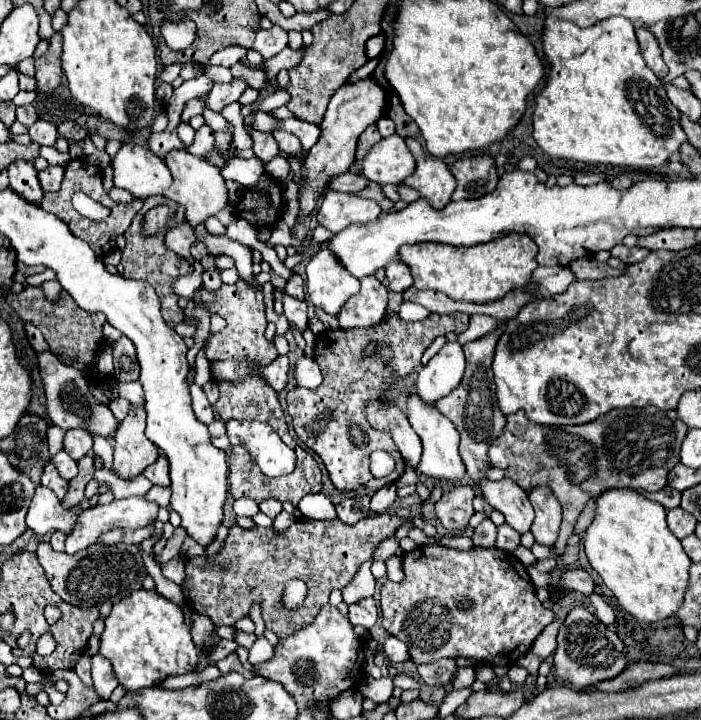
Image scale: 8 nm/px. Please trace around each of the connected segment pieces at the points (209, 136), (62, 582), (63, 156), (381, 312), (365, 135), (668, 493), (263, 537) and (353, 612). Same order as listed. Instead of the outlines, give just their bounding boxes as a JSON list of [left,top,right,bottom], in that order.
[[188,124,214,158],[36,542,148,606],[39,146,70,166],[338,276,388,328],[356,124,382,160],[637,486,681,510],[184,512,436,636],[348,598,378,630]]

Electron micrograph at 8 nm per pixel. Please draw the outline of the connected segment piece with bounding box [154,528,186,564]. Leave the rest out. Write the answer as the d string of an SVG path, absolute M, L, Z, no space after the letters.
M176 528L174 530L174 536L168 540L168 544L164 546L164 550L160 552L160 554L156 554L154 558L156 558L156 562L158 564L166 564L168 560L172 560L174 556L178 556L180 554L180 546L182 546L182 542L184 542L184 538L186 538L186 532L182 530L182 528Z

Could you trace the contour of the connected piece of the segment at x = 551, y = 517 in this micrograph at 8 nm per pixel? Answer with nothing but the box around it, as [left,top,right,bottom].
[528,486,562,546]

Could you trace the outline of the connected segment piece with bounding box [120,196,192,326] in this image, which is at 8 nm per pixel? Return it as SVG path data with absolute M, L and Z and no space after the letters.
M154 196L154 198L146 198L144 200L144 206L140 208L140 212L136 214L136 218L132 220L130 228L126 230L126 248L122 252L122 266L124 266L124 278L132 278L132 280L144 280L144 282L150 282L150 286L154 286L156 294L158 294L158 300L160 300L160 306L162 306L162 318L166 320L168 326L176 326L182 322L182 316L184 312L178 308L178 296L172 292L172 286L174 282L178 280L178 276L182 274L190 274L192 272L192 264L188 260L184 260L182 256L170 252L164 248L164 236L162 232L154 234L154 236L144 236L142 234L142 222L144 222L144 216L148 210L156 208L156 206L170 206L174 210L174 202L162 198L162 196Z

